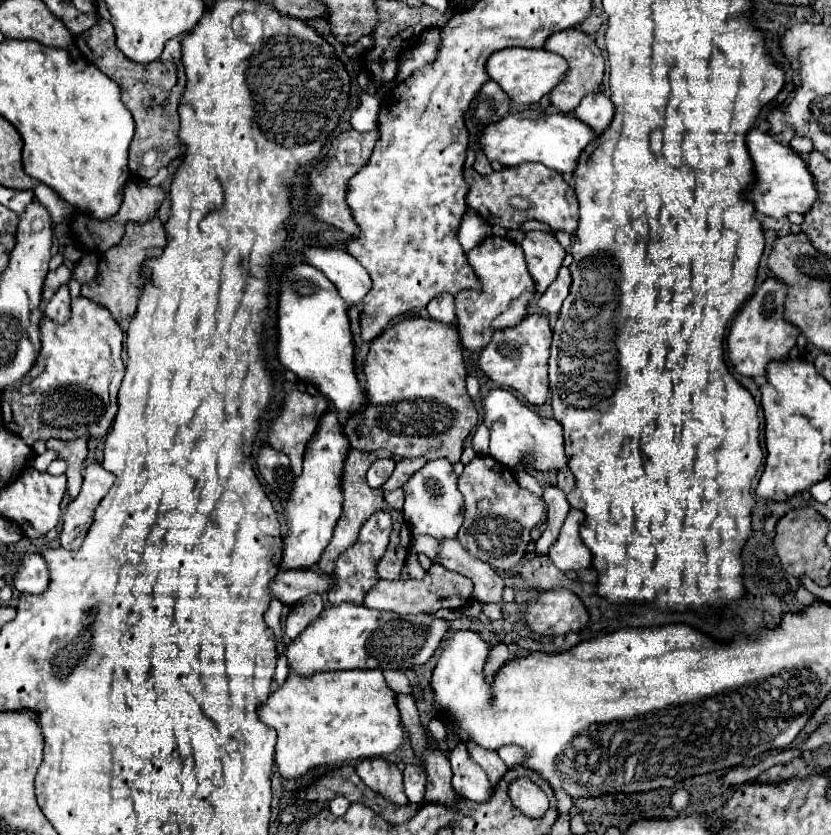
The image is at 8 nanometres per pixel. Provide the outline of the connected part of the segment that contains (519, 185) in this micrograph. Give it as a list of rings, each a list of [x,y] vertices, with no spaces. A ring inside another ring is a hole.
[[[520,164],[520,166],[512,166],[512,168],[502,168],[500,172],[492,172],[490,176],[484,176],[484,178],[478,176],[472,168],[468,168],[468,170],[464,170],[464,180],[466,180],[466,184],[470,186],[468,196],[466,196],[468,206],[474,208],[488,224],[500,224],[500,226],[504,226],[504,228],[518,228],[524,220],[540,220],[540,222],[548,224],[554,232],[564,230],[564,232],[570,234],[570,236],[572,236],[572,234],[576,232],[576,228],[578,228],[579,204],[576,199],[576,194],[574,194],[574,188],[570,188],[570,184],[562,178],[560,172],[550,170],[550,168],[542,166],[542,164]],[[516,196],[524,198],[524,200],[530,204],[530,208],[528,208],[528,210],[516,210],[516,208],[510,204],[510,200],[516,198]]]

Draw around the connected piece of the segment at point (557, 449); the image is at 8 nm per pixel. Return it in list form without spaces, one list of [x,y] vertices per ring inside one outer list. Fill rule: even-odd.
[[[504,388],[492,390],[484,400],[484,422],[490,430],[490,448],[488,454],[502,462],[504,466],[518,470],[520,466],[534,468],[538,472],[562,470],[568,460],[564,454],[564,438],[562,438],[562,424],[554,418],[542,418],[532,408],[524,406],[512,392]]]

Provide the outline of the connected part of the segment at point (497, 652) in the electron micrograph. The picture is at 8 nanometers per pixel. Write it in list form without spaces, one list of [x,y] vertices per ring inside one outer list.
[[[500,642],[498,646],[494,646],[494,650],[490,652],[490,658],[486,662],[486,668],[484,668],[486,680],[492,680],[494,672],[508,660],[508,656],[510,656],[510,650],[508,650],[508,644],[506,642]]]

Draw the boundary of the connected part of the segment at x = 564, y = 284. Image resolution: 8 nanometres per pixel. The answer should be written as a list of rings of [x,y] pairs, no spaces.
[[[562,266],[562,268],[558,270],[556,280],[554,280],[554,282],[546,288],[546,292],[540,296],[540,300],[538,300],[540,310],[544,310],[544,312],[548,312],[548,314],[556,316],[556,314],[560,312],[560,306],[562,306],[564,298],[568,296],[570,282],[572,282],[570,272],[568,272],[568,268],[564,268],[564,266]]]

